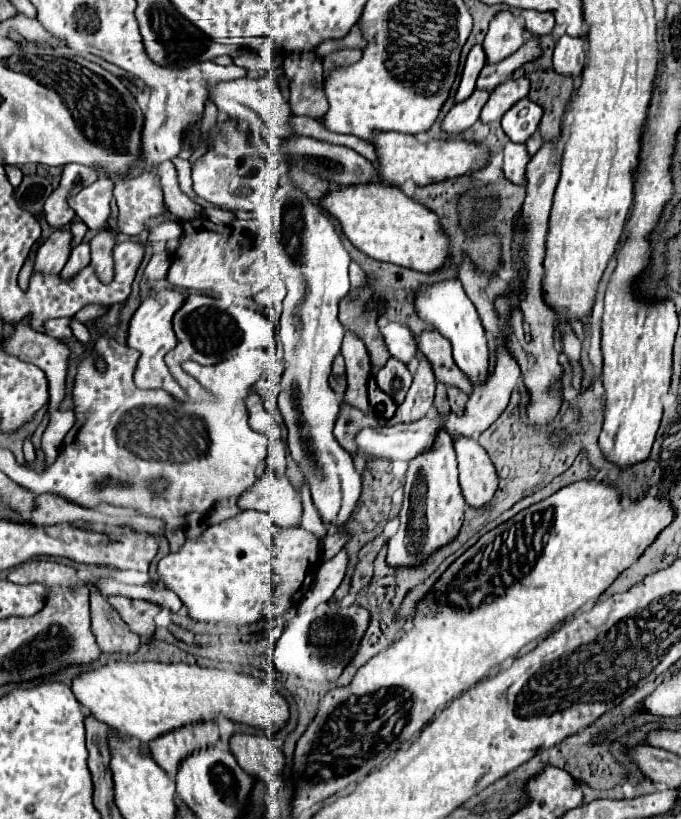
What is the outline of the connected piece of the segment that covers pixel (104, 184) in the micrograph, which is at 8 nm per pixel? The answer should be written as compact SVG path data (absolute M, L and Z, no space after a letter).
M100 178L96 184L82 188L68 204L76 212L76 216L86 222L90 230L106 228L106 220L110 216L110 202L114 196L114 182L108 178Z

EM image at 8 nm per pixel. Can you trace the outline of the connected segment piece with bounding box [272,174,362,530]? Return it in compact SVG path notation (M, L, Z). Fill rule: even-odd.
M282 174L280 188L276 190L272 200L272 244L274 244L274 254L278 258L276 266L280 268L280 274L288 286L288 294L284 298L284 312L280 318L280 340L284 346L286 370L280 382L282 390L278 396L278 408L288 428L290 454L304 472L304 478L312 492L312 502L326 530L332 530L332 528L344 526L352 518L352 512L356 508L356 502L362 490L362 480L358 470L352 464L352 458L348 456L348 452L340 448L340 444L336 444L336 438L332 436L340 402L336 400L336 394L330 390L330 384L328 384L332 362L336 354L340 352L340 344L344 338L344 328L338 320L338 302L350 290L350 282L348 282L350 256L344 250L330 216L316 202L312 202L300 188L294 188L288 174Z

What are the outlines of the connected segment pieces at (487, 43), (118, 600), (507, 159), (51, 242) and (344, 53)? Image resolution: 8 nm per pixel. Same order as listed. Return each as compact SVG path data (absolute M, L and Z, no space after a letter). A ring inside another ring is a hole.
M508 10L498 12L490 20L490 30L484 38L484 50L488 62L500 62L508 58L516 48L524 44L524 24Z
M110 596L108 602L118 610L120 618L128 624L128 628L140 636L142 642L152 640L156 624L154 616L160 612L156 604L146 604L144 600L124 600L122 596Z
M508 142L504 148L504 176L518 186L526 186L526 164L530 162L530 154L524 144Z
M56 229L39 247L34 270L46 274L60 274L70 256L72 234L70 231Z
M342 48L342 50L336 50L328 56L324 56L324 78L332 72L332 68L336 66L350 66L354 62L358 62L362 58L362 50L352 50L352 48Z

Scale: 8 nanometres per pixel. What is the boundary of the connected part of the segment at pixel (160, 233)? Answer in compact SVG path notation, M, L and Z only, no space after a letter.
M168 220L160 226L156 226L150 236L148 236L148 242L168 242L168 240L174 240L180 236L180 228L178 228L178 222L176 220Z

